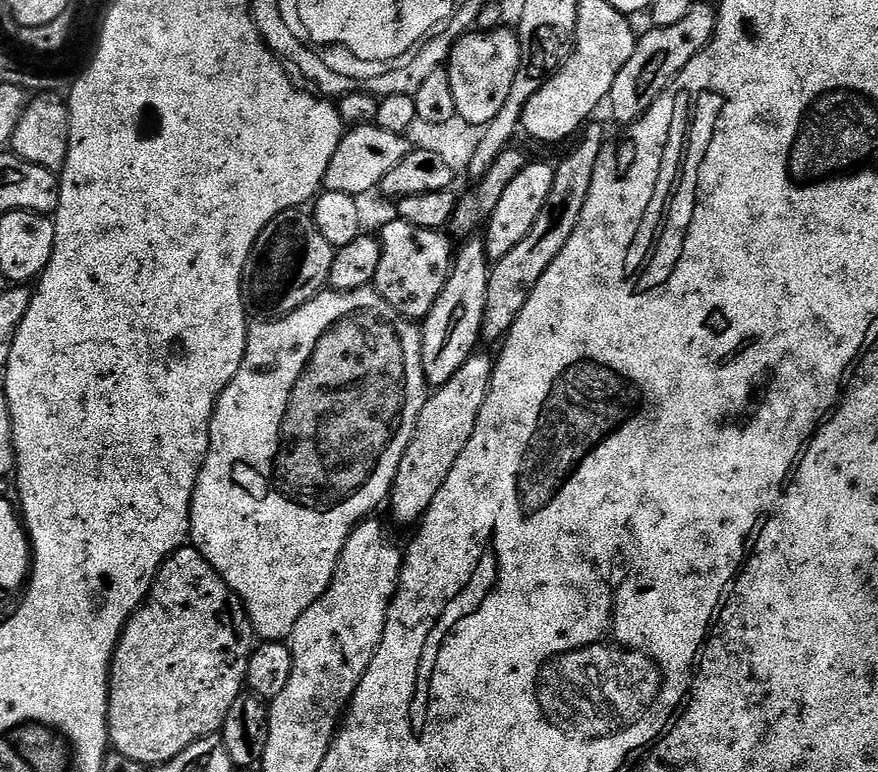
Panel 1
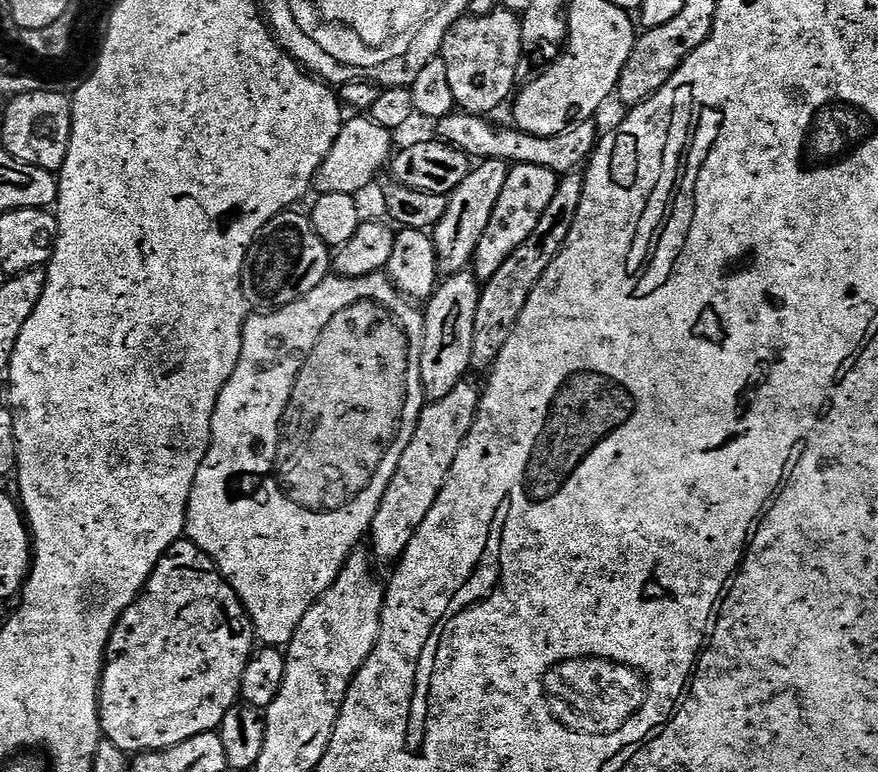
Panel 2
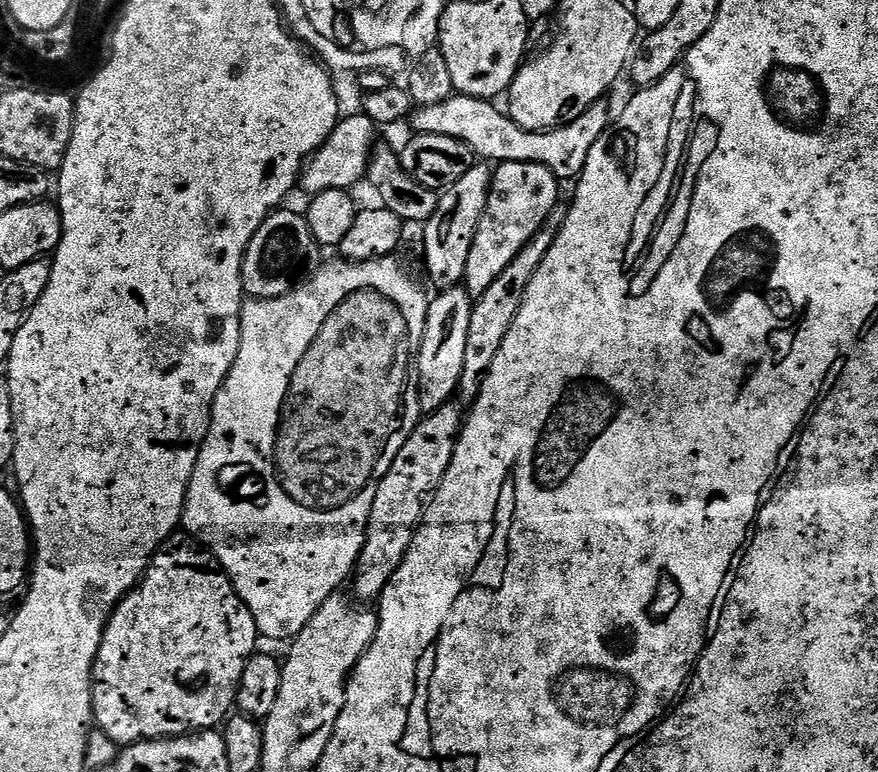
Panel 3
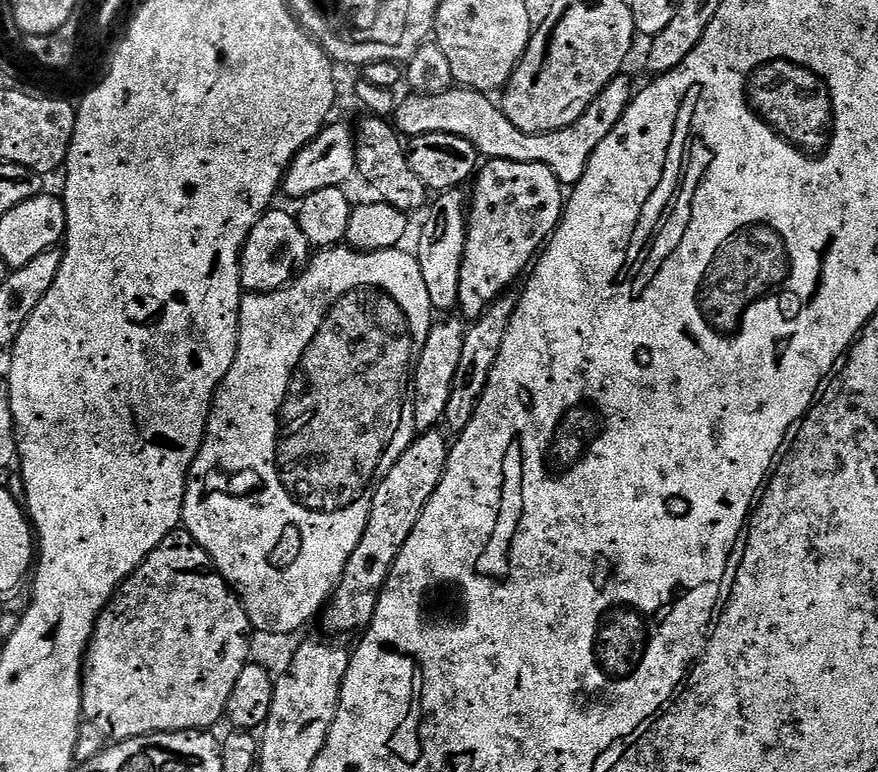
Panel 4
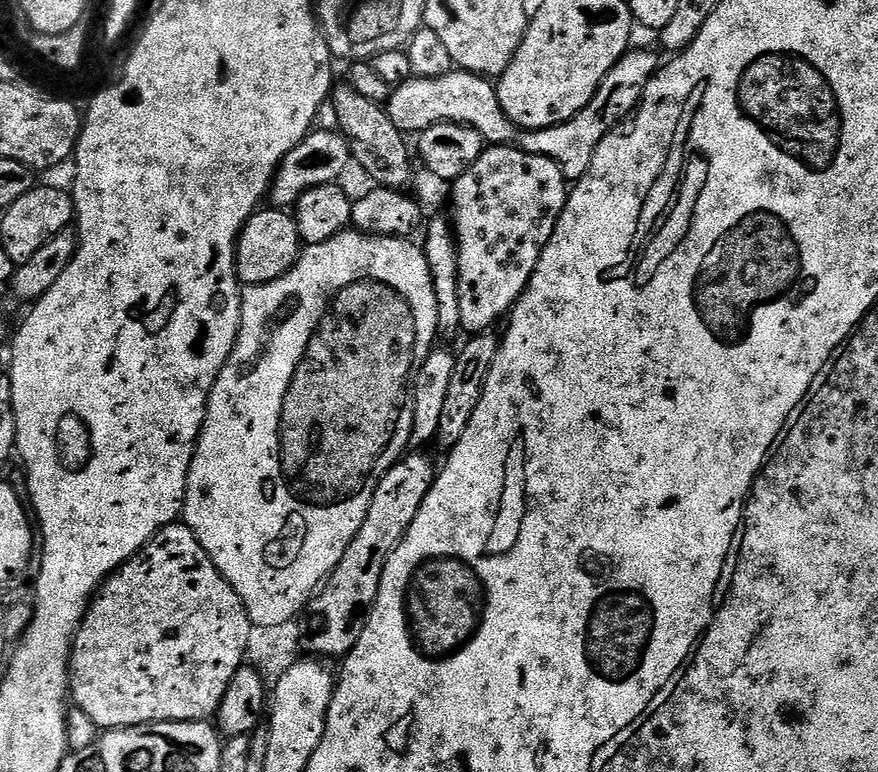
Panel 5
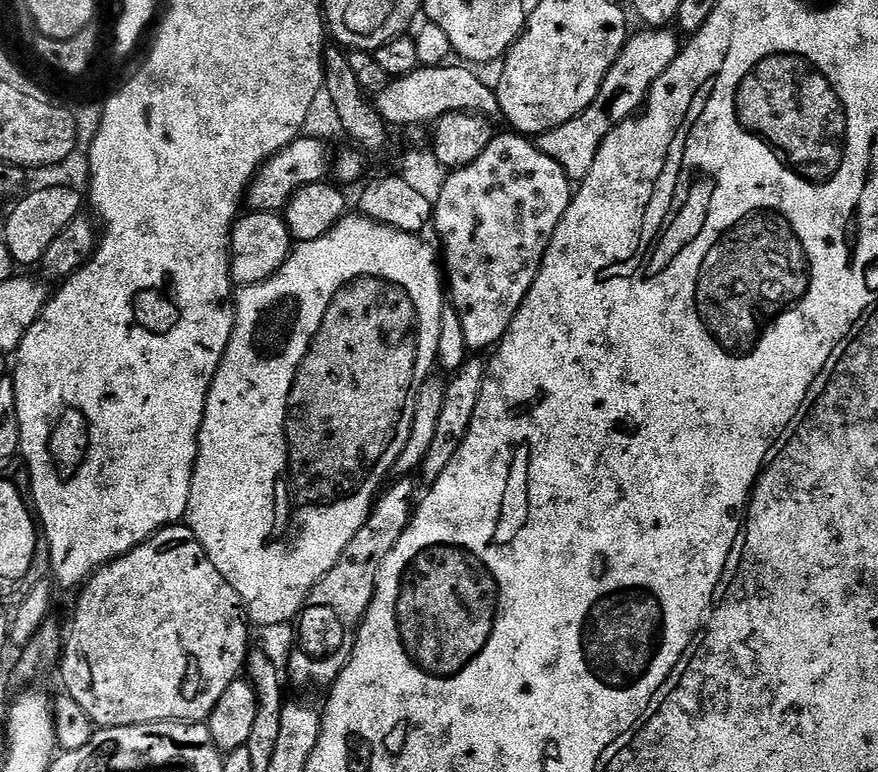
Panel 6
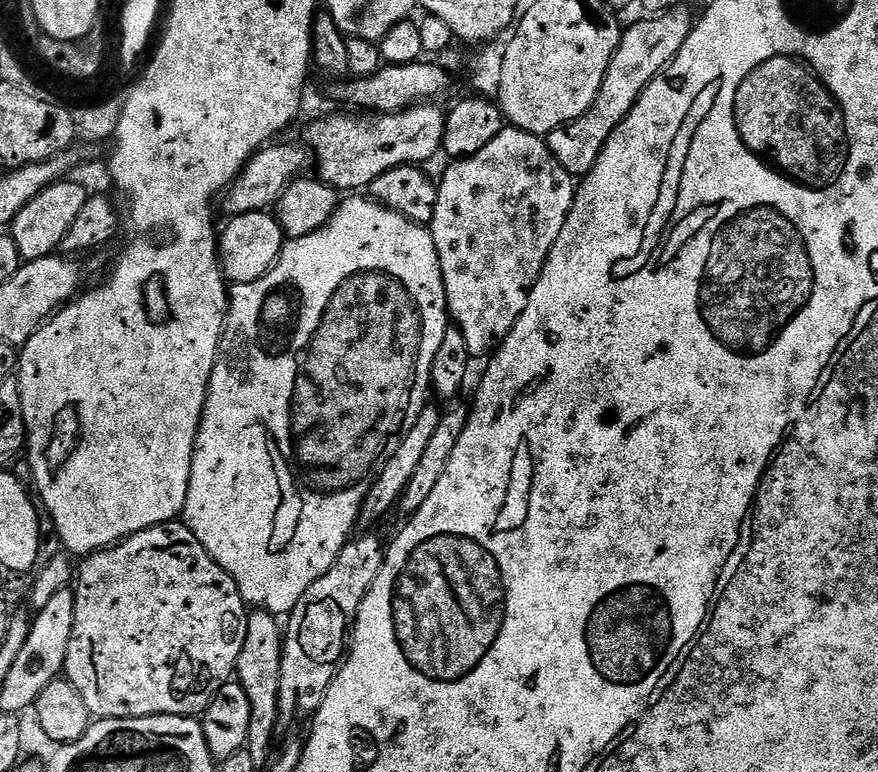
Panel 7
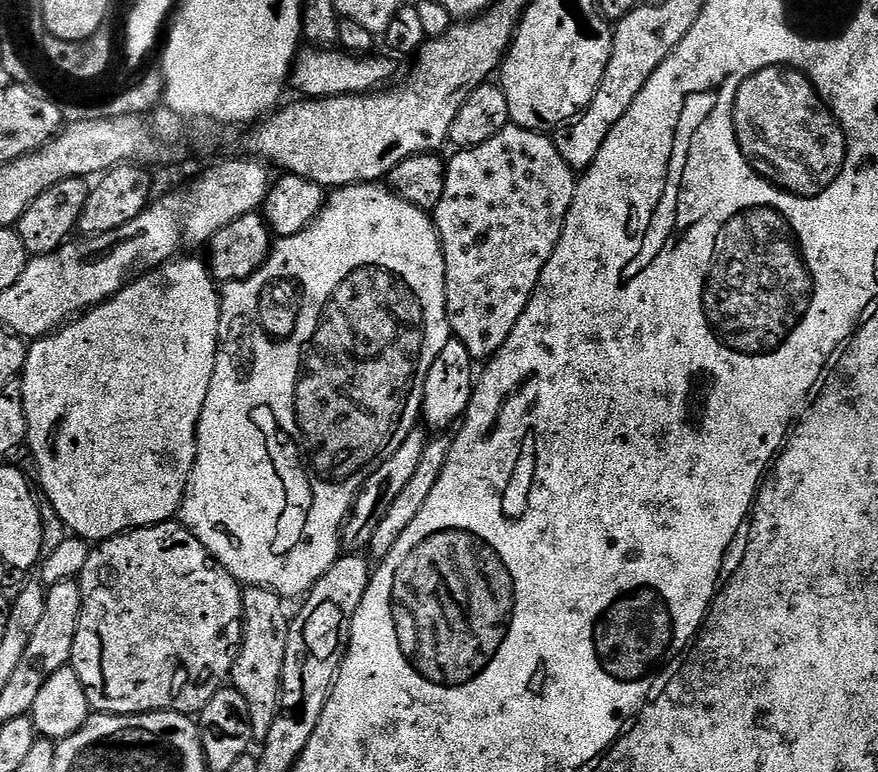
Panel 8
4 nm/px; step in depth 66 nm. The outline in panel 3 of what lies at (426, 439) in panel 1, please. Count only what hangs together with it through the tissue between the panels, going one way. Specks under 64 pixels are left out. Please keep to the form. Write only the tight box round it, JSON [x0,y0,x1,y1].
[354,402,462,601]

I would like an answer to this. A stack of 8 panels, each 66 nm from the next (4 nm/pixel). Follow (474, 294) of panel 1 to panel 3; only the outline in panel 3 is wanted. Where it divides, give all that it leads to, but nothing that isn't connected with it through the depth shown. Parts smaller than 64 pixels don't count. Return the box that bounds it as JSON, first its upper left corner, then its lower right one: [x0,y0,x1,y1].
[415,287,473,414]

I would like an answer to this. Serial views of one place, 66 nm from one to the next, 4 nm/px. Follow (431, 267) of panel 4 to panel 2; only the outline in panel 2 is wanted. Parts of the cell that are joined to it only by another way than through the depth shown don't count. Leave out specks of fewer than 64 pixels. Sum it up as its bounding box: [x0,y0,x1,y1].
[430,160,510,278]

